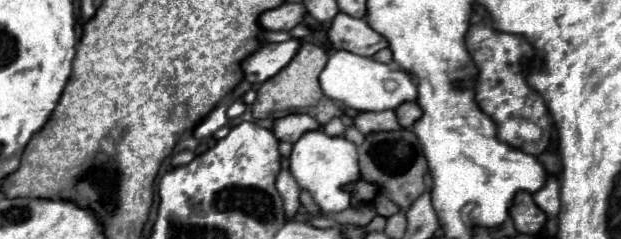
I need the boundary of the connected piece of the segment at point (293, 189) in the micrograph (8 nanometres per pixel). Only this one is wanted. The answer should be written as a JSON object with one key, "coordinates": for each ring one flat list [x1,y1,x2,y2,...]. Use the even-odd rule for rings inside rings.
{"coordinates":[[283,168,283,170,279,172,279,176,277,176,275,186,277,186,279,196,283,198,283,210,285,210,287,220,293,220,295,214,299,212,299,206,301,206,301,202,299,202,299,192,301,192,299,184,297,184,295,178,291,176,291,172]]}

